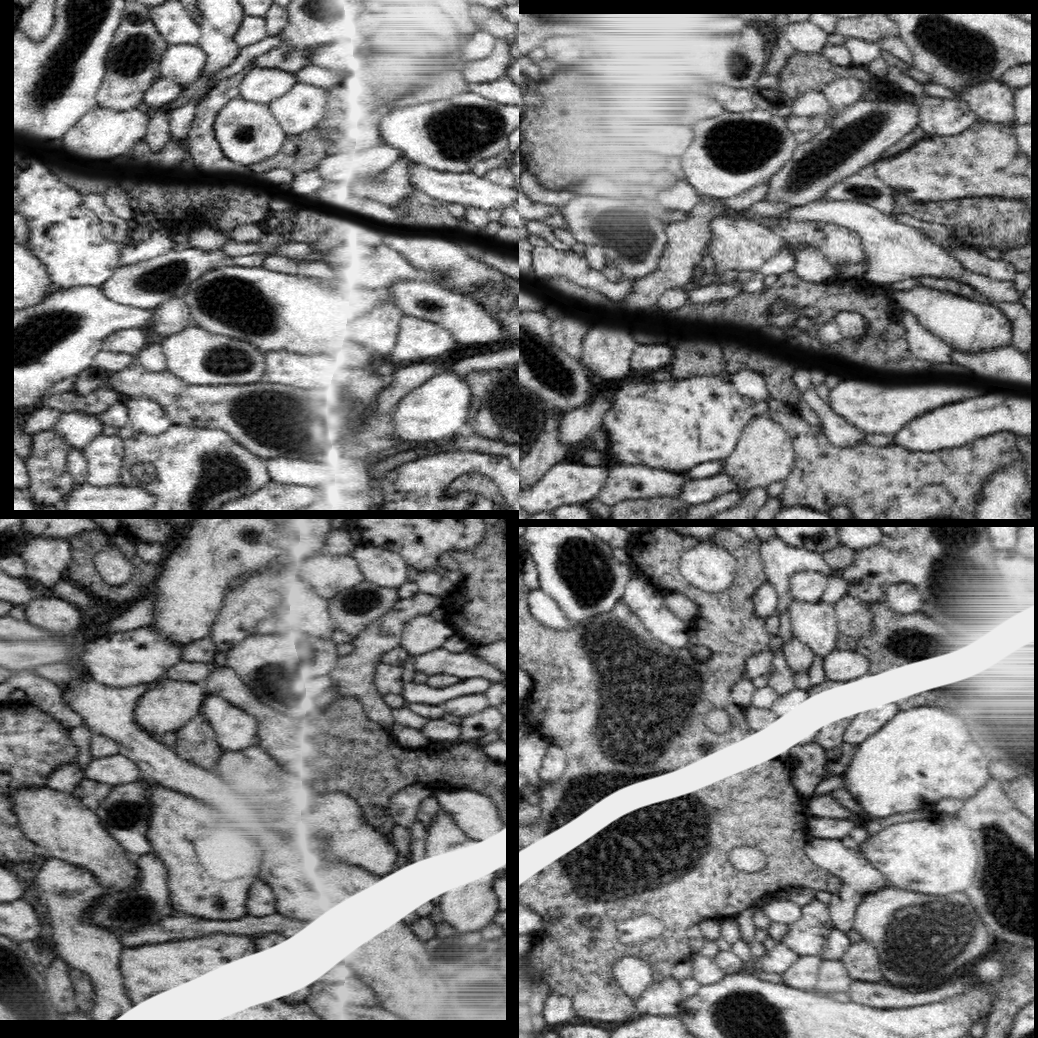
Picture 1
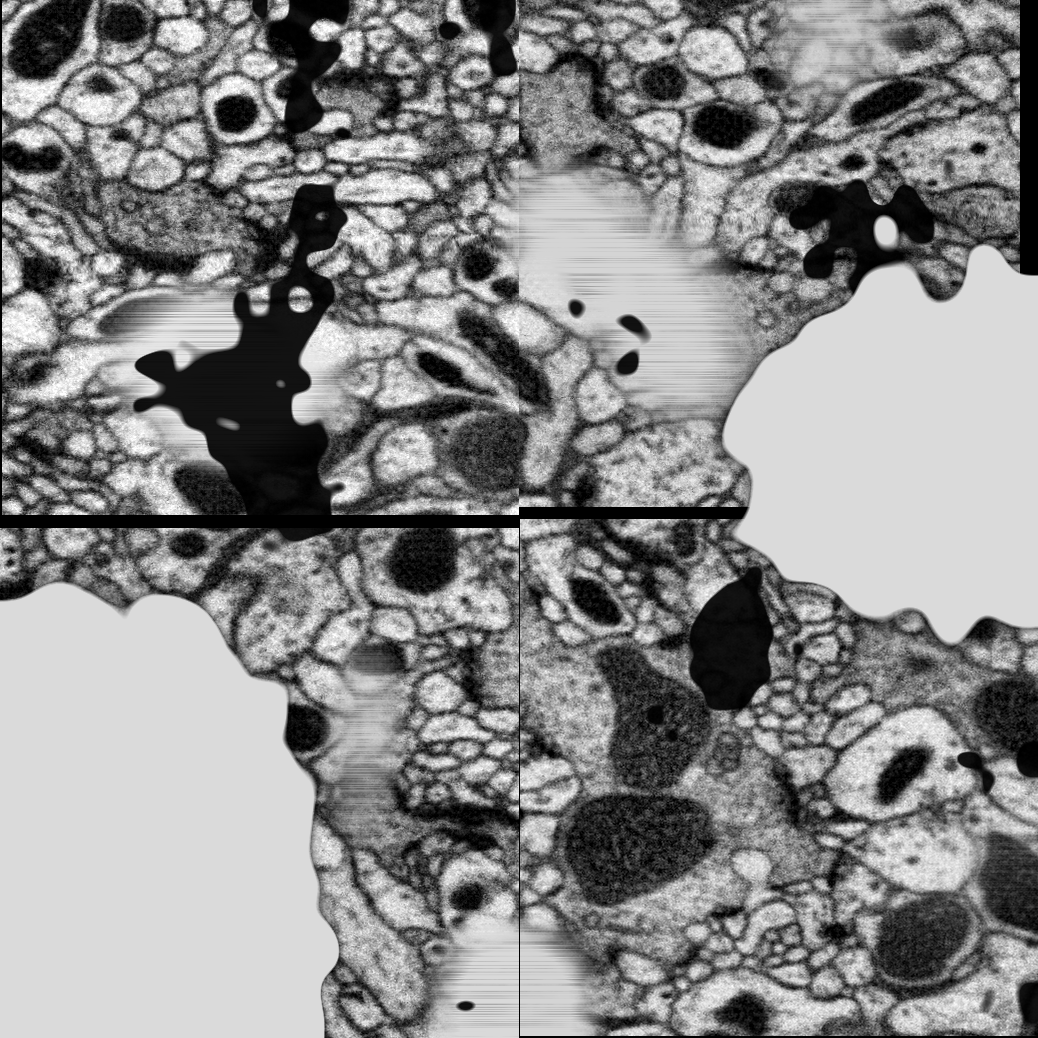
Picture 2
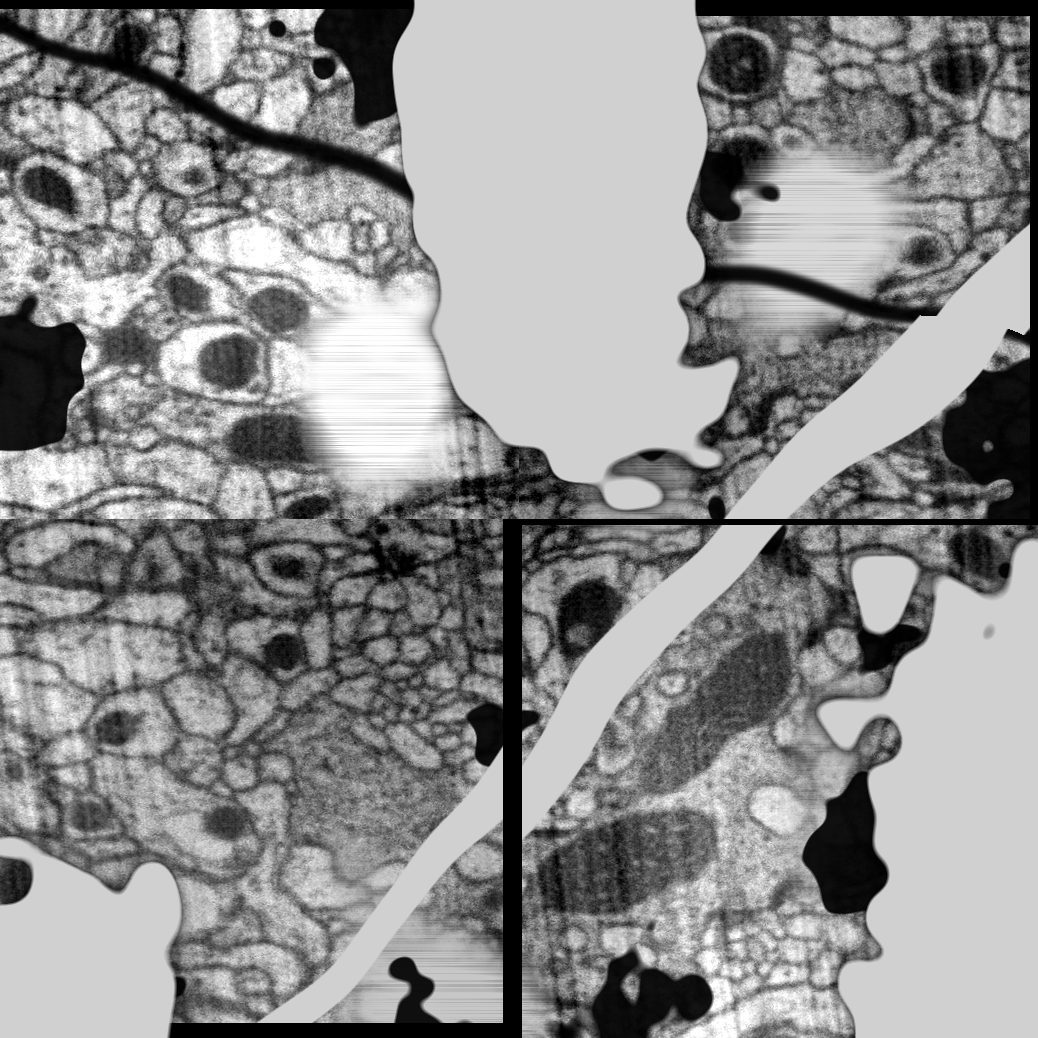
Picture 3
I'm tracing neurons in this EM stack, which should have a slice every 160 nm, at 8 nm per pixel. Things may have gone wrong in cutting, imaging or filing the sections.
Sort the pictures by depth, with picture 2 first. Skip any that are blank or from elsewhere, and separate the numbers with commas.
2, 1, 3

